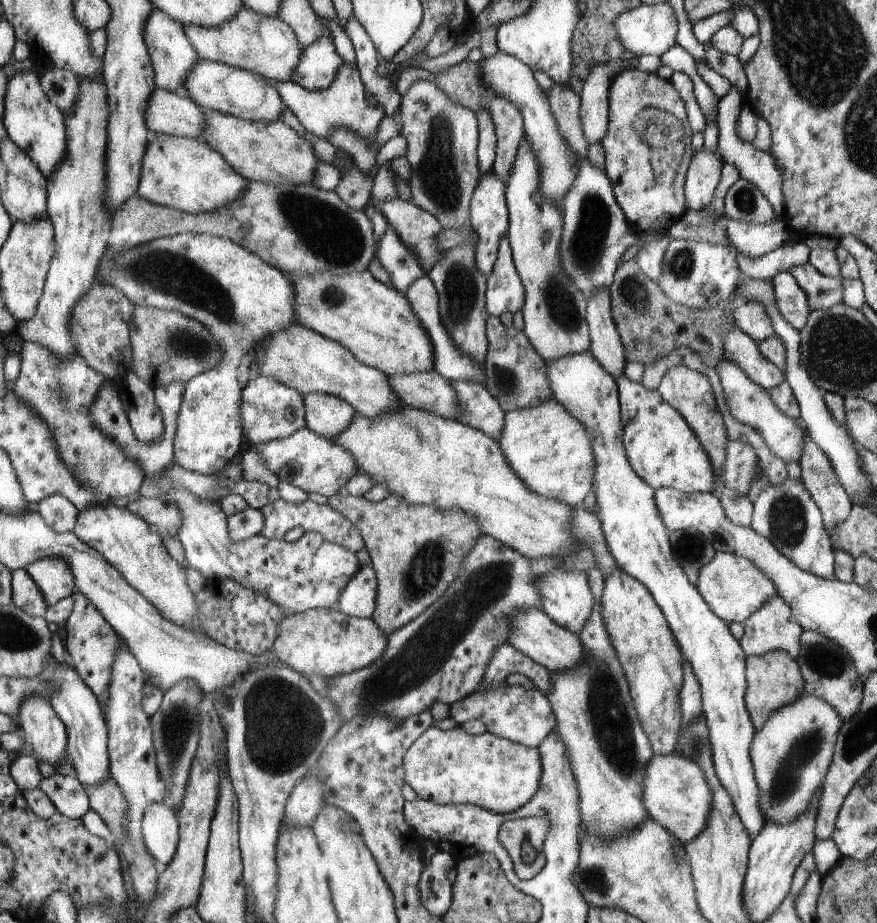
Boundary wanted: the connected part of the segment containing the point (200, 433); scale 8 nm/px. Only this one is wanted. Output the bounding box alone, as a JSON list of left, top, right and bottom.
[95,233,299,475]

